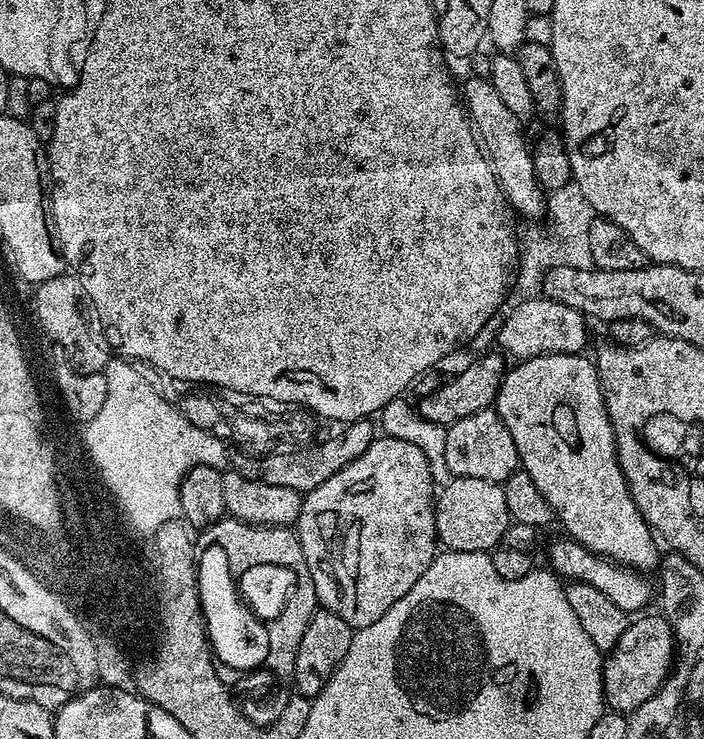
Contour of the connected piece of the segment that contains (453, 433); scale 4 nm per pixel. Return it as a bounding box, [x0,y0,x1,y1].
[446,408,520,484]

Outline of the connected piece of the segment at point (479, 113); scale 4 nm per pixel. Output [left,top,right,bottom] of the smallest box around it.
[462,74,546,220]

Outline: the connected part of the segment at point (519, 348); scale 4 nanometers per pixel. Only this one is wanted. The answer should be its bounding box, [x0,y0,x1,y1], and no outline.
[495,298,589,362]

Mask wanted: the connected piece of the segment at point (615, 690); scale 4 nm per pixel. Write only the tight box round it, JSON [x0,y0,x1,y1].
[604,614,676,712]

